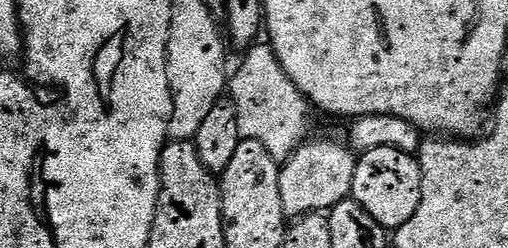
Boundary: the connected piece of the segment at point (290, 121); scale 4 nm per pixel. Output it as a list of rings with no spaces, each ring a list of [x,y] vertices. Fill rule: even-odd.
[[[256,44],[244,54],[247,55],[244,56],[243,63],[236,70],[234,67],[229,78],[229,98],[235,103],[240,139],[257,140],[257,144],[262,144],[265,152],[269,152],[269,156],[273,156],[276,162],[282,164],[290,158],[295,149],[312,137],[313,107],[307,97],[295,87],[293,80],[289,80],[285,68],[281,68],[281,64],[277,60],[275,49],[270,44]]]

